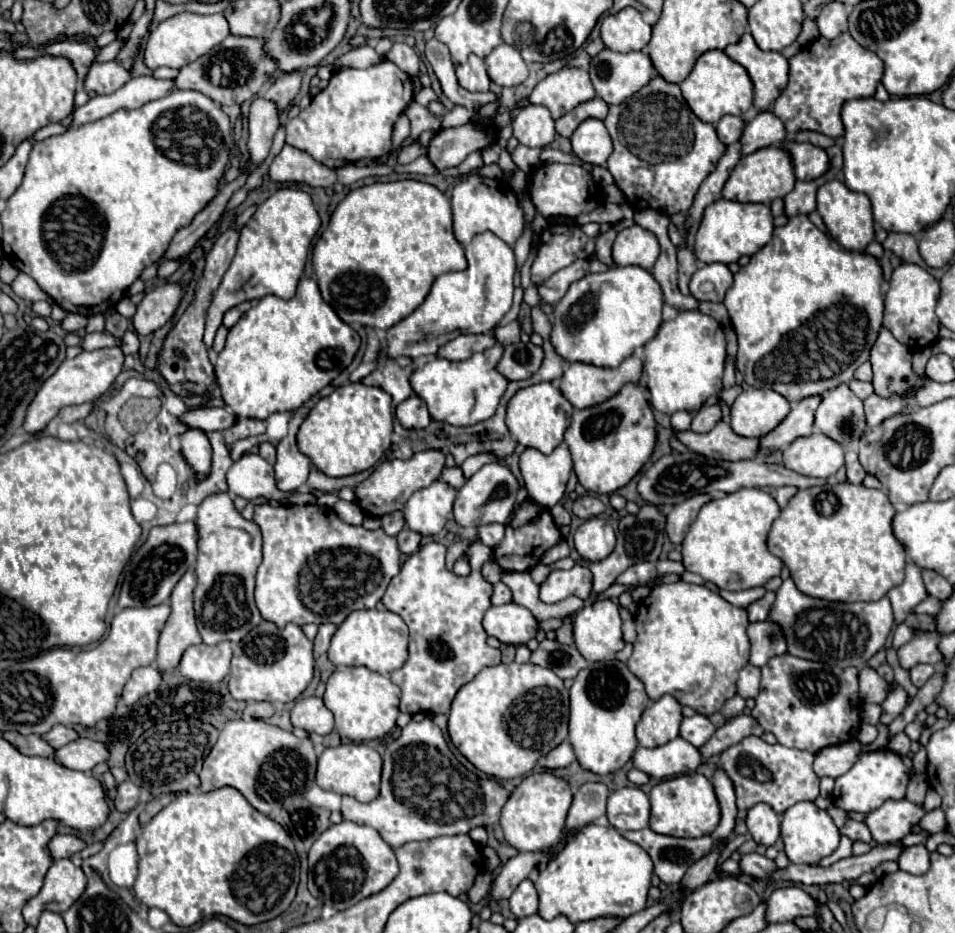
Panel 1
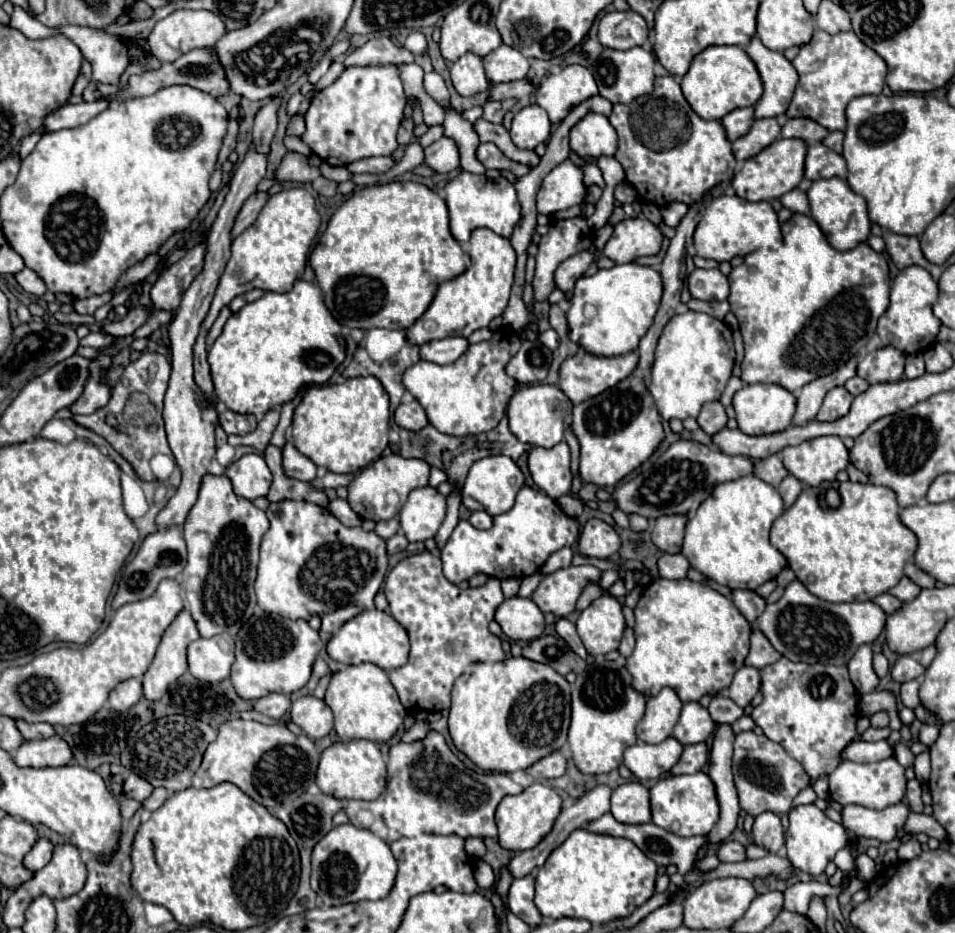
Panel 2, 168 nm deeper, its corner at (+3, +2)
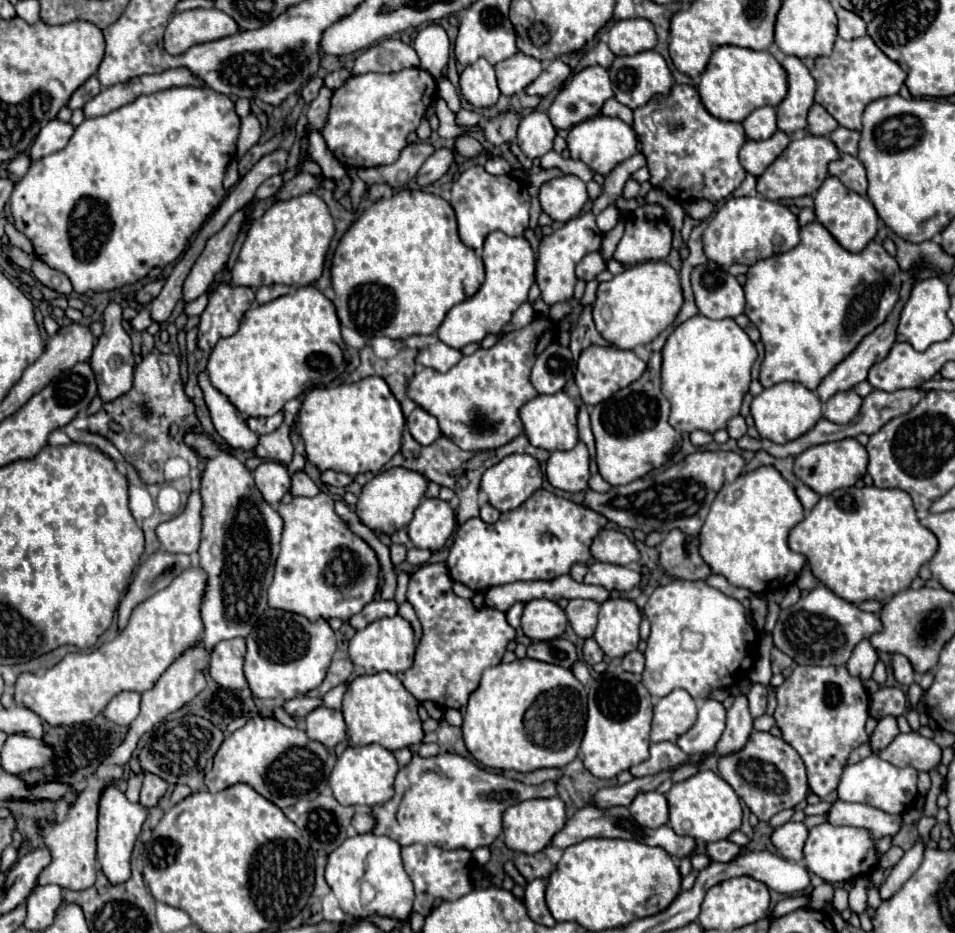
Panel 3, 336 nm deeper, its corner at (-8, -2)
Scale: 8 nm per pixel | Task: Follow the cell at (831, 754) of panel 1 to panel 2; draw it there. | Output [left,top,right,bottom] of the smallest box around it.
[839,738,893,762]

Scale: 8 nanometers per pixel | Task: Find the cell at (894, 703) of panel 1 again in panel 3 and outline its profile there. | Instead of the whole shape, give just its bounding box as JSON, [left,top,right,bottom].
[870,716,900,752]

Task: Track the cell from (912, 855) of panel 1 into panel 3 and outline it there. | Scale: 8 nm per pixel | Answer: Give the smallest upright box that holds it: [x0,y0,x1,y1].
[918,816,936,842]

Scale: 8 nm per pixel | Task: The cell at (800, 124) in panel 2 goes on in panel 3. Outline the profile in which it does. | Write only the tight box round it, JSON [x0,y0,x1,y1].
[808,104,838,136]

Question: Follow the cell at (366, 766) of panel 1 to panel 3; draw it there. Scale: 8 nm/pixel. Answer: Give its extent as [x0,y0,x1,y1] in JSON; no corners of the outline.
[328,744,398,806]

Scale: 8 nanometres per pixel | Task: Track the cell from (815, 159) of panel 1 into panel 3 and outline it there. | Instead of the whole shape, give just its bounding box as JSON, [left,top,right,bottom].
[830,154,868,196]

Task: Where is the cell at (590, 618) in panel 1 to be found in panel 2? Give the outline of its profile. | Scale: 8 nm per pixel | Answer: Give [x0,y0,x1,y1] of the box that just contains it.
[575,594,625,656]

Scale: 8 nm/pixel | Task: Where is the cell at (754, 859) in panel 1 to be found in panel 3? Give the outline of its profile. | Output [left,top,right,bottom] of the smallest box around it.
[706,840,740,862]

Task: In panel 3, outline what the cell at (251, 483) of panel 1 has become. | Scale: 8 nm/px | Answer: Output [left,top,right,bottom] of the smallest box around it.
[254,462,290,506]

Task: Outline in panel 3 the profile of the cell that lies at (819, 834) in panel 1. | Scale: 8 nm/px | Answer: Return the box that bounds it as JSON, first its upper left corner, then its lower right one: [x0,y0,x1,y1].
[804,822,878,884]

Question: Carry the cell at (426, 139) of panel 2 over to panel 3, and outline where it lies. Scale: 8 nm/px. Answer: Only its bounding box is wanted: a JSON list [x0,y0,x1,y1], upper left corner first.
[358,142,434,190]

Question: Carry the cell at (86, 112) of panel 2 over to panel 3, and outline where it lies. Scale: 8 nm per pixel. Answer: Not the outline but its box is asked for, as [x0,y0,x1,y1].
[30,120,74,162]

